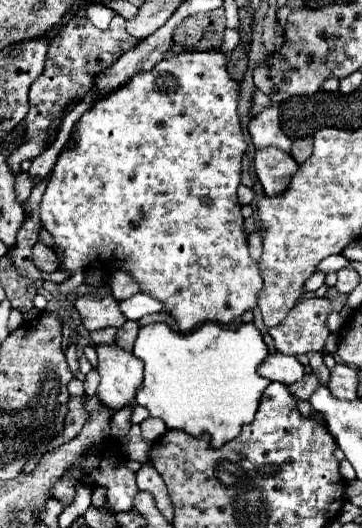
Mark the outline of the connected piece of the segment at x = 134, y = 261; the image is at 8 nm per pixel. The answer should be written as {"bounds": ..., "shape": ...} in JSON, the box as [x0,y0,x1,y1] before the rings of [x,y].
{"bounds":[41,51,263,331],"shape":[[[185,51],[177,53],[169,59],[159,61],[153,71],[137,73],[127,85],[109,93],[105,99],[97,101],[87,109],[81,119],[75,123],[75,141],[69,143],[53,169],[51,181],[41,201],[41,221],[43,227],[55,239],[55,253],[63,253],[61,269],[71,273],[79,269],[101,269],[105,273],[121,269],[127,271],[143,289],[143,293],[157,297],[165,303],[167,313],[173,315],[179,323],[179,331],[191,331],[197,325],[207,321],[213,323],[229,323],[235,317],[241,317],[245,311],[251,311],[257,305],[257,293],[261,293],[263,279],[259,273],[259,265],[249,257],[247,237],[243,231],[243,215],[237,203],[237,187],[241,183],[241,157],[247,149],[243,139],[241,123],[237,117],[237,99],[239,99],[239,83],[231,79],[227,71],[225,53],[219,51]]]}

